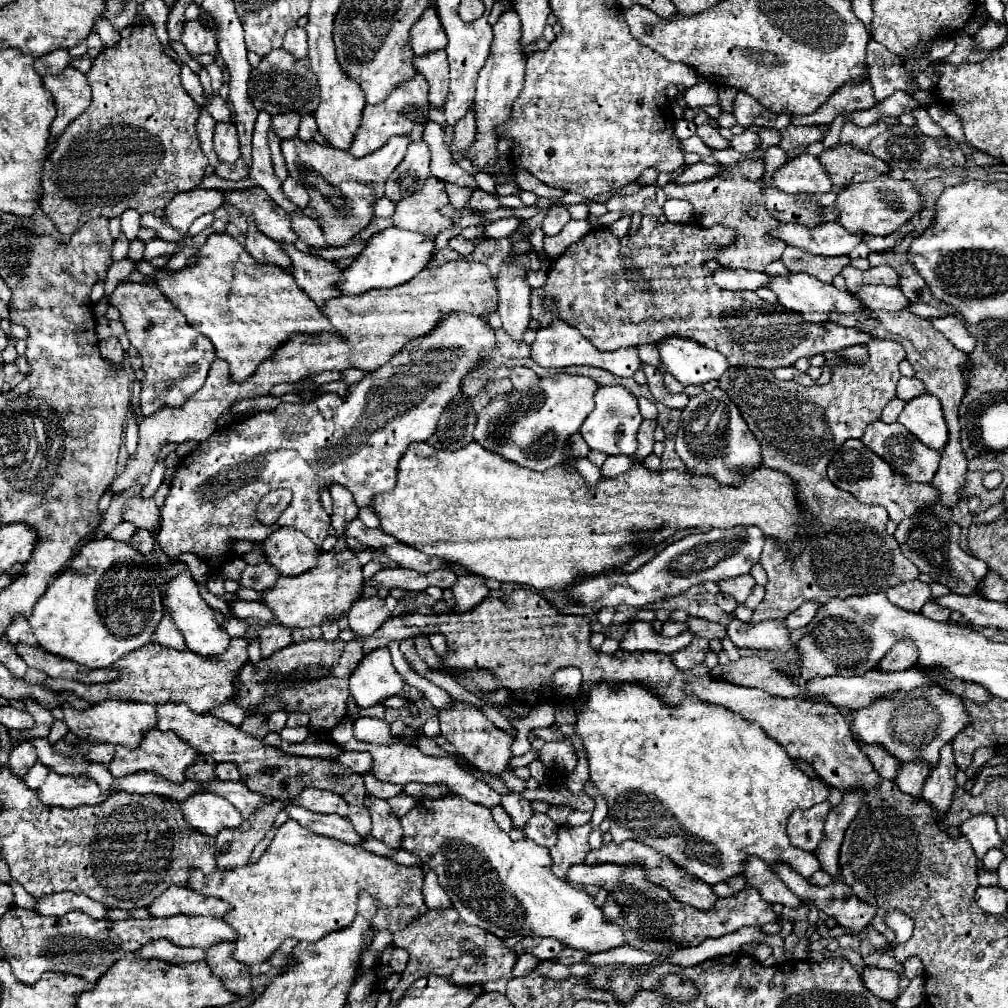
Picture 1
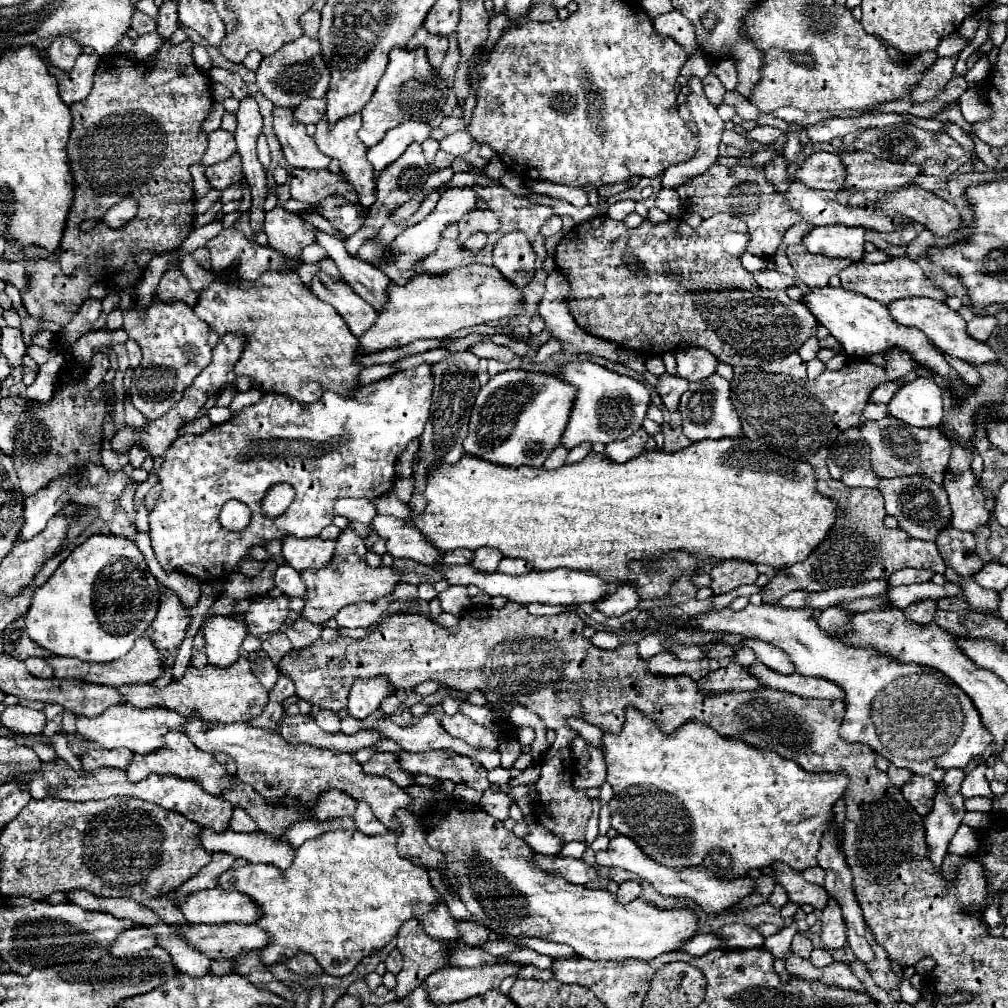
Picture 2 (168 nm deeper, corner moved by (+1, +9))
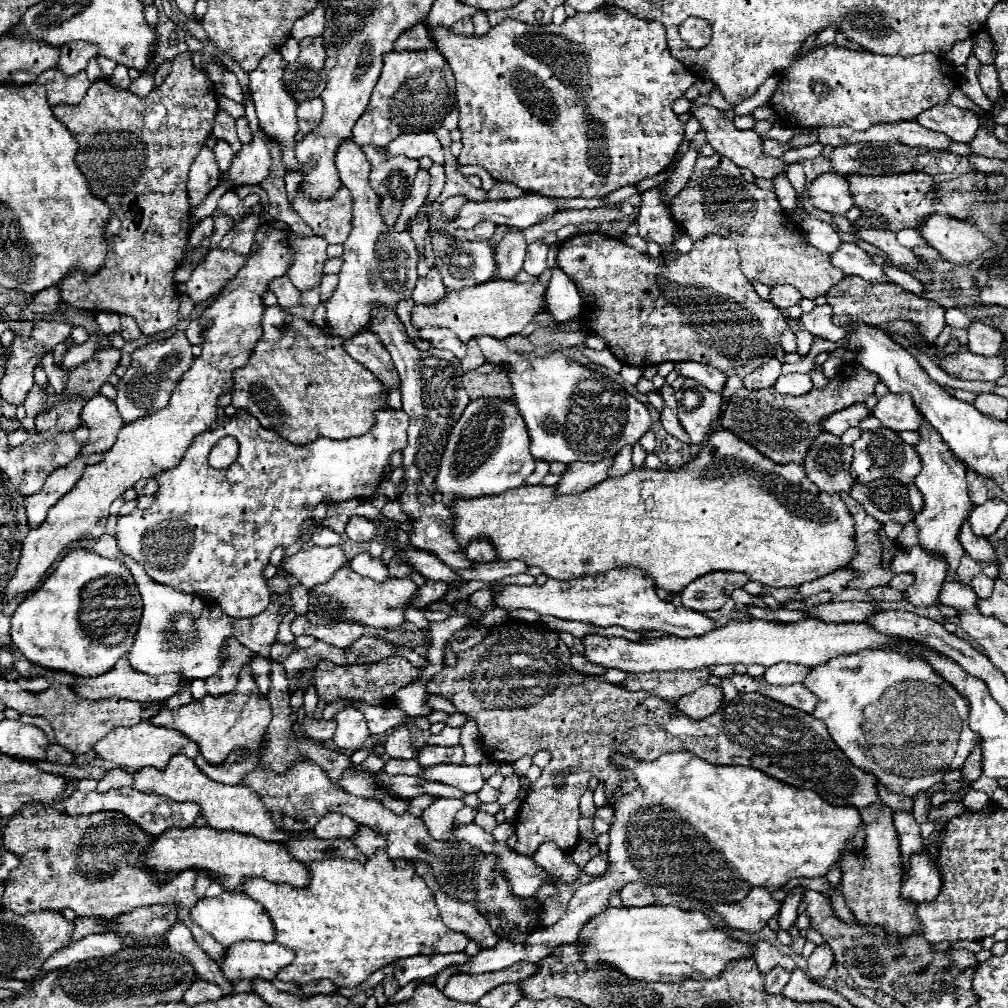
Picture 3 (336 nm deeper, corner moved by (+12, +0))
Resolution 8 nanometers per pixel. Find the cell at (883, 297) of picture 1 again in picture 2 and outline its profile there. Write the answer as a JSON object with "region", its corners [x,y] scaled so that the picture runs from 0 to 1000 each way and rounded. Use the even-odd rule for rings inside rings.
{"region":[[[895,296],[895,298],[885,298],[881,302],[881,308],[885,312],[885,315],[897,323],[907,323],[911,327],[915,327],[923,339],[942,351],[942,353],[948,353],[956,359],[962,359],[962,361],[976,361],[976,359],[990,359],[990,353],[986,351],[986,347],[976,341],[976,339],[970,339],[970,337],[964,337],[960,331],[958,331],[958,321],[956,317],[946,310],[942,308],[937,300],[931,300],[931,298],[923,298],[923,296]]]}

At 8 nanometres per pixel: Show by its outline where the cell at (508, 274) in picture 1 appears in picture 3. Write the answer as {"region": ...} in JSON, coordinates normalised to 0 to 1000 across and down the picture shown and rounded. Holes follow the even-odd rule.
{"region":[[[511,229],[511,235],[501,235],[491,249],[491,259],[495,263],[495,275],[497,277],[509,277],[511,271],[519,265],[521,259],[521,251],[523,251],[523,241],[517,229]],[[503,263],[511,263],[509,267],[503,267]]]}

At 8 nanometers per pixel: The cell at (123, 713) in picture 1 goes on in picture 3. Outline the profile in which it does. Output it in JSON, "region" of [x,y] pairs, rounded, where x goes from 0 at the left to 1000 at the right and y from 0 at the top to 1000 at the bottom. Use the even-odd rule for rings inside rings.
{"region":[[[142,715],[130,723],[112,723],[104,733],[100,733],[94,739],[94,747],[106,759],[128,763],[128,765],[138,765],[142,761],[162,763],[168,757],[168,753],[178,747],[186,749],[188,753],[193,753],[197,749],[197,741],[189,733],[182,731],[182,727],[178,727],[178,725],[172,725],[166,721],[154,721],[146,715]]]}

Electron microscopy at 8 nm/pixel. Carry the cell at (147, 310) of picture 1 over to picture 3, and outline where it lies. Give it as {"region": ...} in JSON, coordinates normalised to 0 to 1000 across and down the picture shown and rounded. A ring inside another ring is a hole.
{"region":[[[182,330],[172,332],[168,336],[154,336],[142,344],[138,344],[130,352],[130,362],[126,370],[120,374],[116,380],[116,406],[120,414],[130,420],[146,410],[156,410],[158,406],[166,404],[166,398],[178,380],[178,374],[189,364],[191,350],[189,350],[189,340]]]}

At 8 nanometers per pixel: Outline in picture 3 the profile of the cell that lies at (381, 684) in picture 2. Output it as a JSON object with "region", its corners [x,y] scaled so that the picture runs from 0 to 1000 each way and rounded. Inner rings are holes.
{"region":[[[342,701],[333,711],[332,729],[330,729],[330,737],[334,743],[340,745],[354,745],[360,741],[362,733],[368,729],[364,723],[364,715],[360,711],[360,707],[356,707],[352,701]]]}

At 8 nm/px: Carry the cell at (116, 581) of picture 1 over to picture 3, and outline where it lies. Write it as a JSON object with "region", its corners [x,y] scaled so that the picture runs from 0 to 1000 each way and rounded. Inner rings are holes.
{"region":[[[70,545],[39,586],[31,588],[11,612],[11,636],[35,660],[76,672],[96,672],[112,664],[134,636],[140,614],[140,592],[128,564],[116,555],[104,555],[86,545]]]}

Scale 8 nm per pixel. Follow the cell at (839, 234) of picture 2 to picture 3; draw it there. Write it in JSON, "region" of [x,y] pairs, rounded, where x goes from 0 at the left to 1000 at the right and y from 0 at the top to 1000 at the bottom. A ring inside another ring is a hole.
{"region":[[[836,241],[826,251],[826,263],[836,267],[836,271],[840,271],[840,273],[850,273],[864,281],[882,281],[876,265],[866,261],[864,253],[860,253],[848,241]]]}

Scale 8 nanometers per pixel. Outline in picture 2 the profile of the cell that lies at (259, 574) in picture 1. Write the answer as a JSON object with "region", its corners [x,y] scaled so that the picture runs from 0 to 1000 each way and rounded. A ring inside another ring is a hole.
{"region":[[[278,560],[272,567],[272,579],[274,583],[278,583],[284,591],[300,591],[300,587],[304,587],[298,569],[286,562],[286,560]]]}

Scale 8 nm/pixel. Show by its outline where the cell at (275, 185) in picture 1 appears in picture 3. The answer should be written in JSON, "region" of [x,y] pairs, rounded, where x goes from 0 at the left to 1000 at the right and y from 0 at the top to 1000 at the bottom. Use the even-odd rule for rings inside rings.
{"region":[[[430,162],[428,168],[426,168],[426,172],[428,172],[428,188],[426,188],[424,199],[432,199],[432,197],[438,193],[439,184],[441,184],[441,170],[439,170],[439,164]]]}

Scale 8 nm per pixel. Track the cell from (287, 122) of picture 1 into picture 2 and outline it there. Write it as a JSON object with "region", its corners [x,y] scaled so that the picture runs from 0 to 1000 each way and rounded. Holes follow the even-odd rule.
{"region":[[[313,97],[302,99],[290,111],[292,111],[290,115],[292,115],[294,121],[298,121],[298,123],[313,123],[319,117],[319,113],[323,111],[323,99],[313,99]]]}

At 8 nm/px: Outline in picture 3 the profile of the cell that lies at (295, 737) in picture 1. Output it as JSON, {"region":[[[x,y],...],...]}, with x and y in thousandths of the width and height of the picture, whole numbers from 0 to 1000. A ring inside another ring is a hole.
{"region":[[[398,719],[392,721],[382,735],[382,747],[386,751],[400,751],[400,753],[414,753],[414,745],[408,741],[408,723]]]}

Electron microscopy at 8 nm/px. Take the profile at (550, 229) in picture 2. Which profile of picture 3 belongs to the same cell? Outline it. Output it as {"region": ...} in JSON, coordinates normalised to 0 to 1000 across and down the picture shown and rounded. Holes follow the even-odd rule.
{"region":[[[533,239],[533,241],[527,241],[525,247],[523,247],[523,257],[521,257],[521,263],[519,267],[529,273],[529,275],[535,275],[543,263],[541,263],[541,257],[543,257],[543,243]]]}

